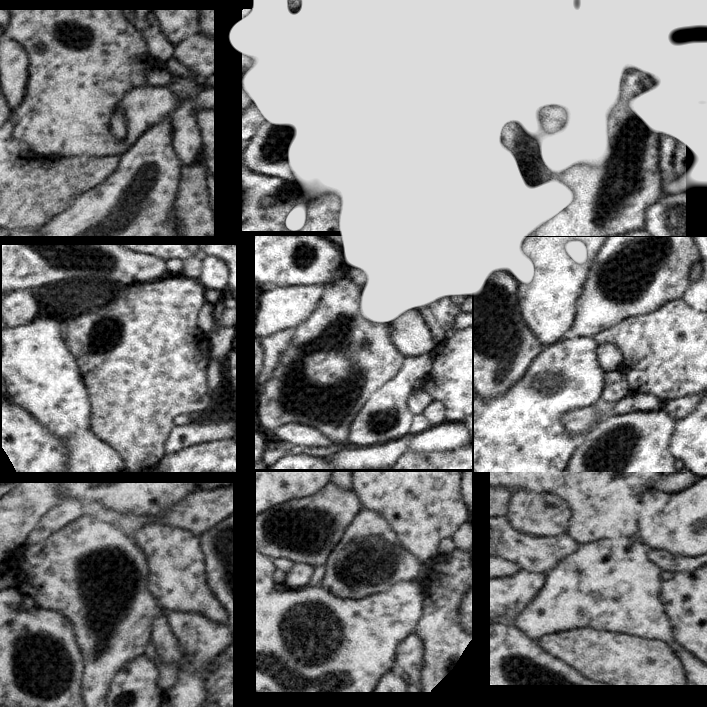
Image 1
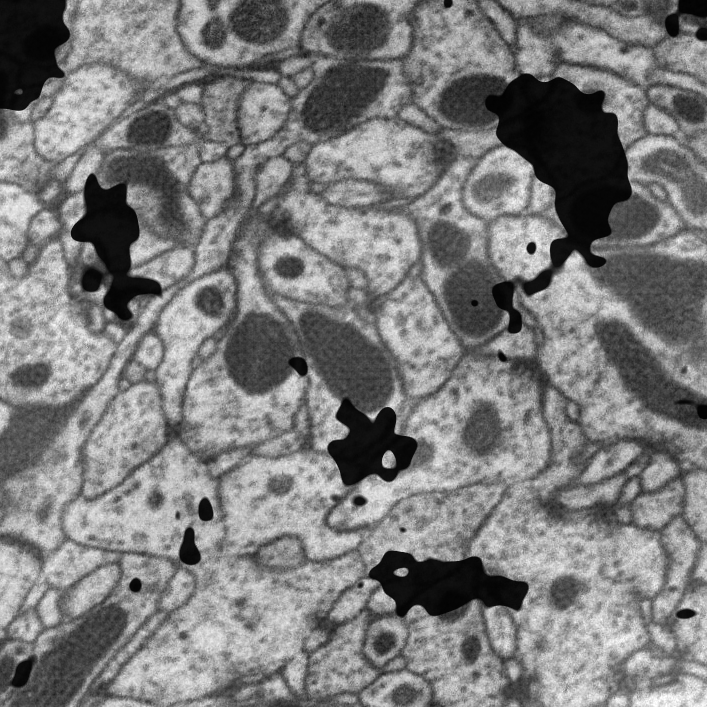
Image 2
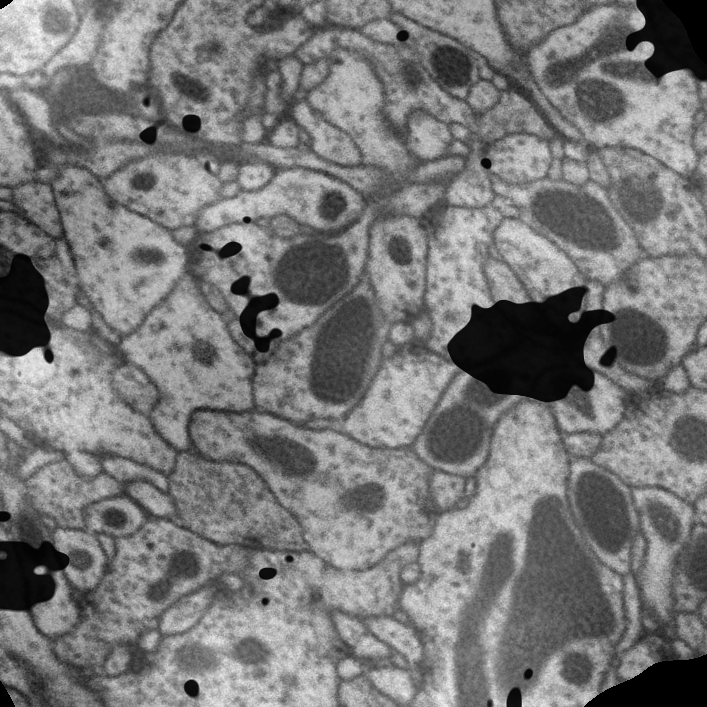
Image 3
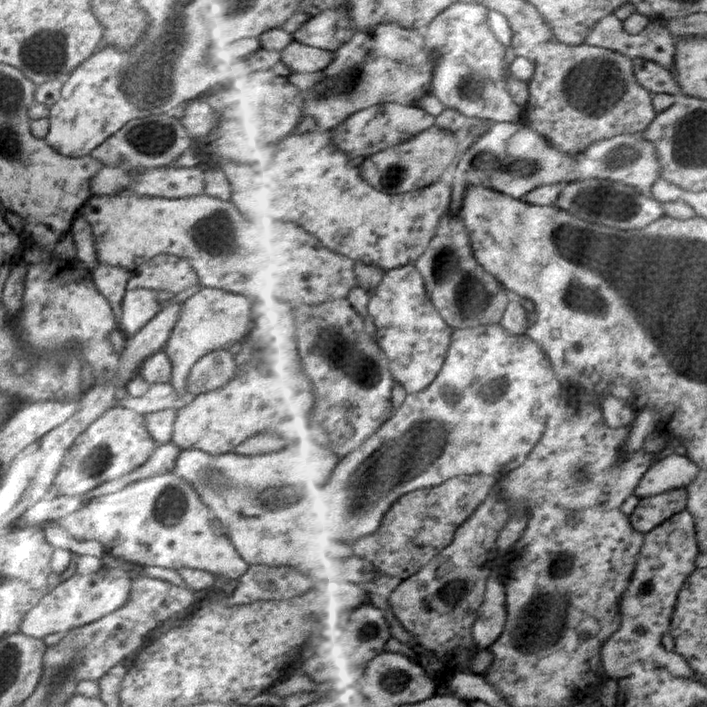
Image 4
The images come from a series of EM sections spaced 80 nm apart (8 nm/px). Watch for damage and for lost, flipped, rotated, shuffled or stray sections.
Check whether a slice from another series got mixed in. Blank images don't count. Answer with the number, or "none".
none

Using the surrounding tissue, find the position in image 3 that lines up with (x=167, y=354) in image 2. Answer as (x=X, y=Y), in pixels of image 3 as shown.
(x=262, y=191)

